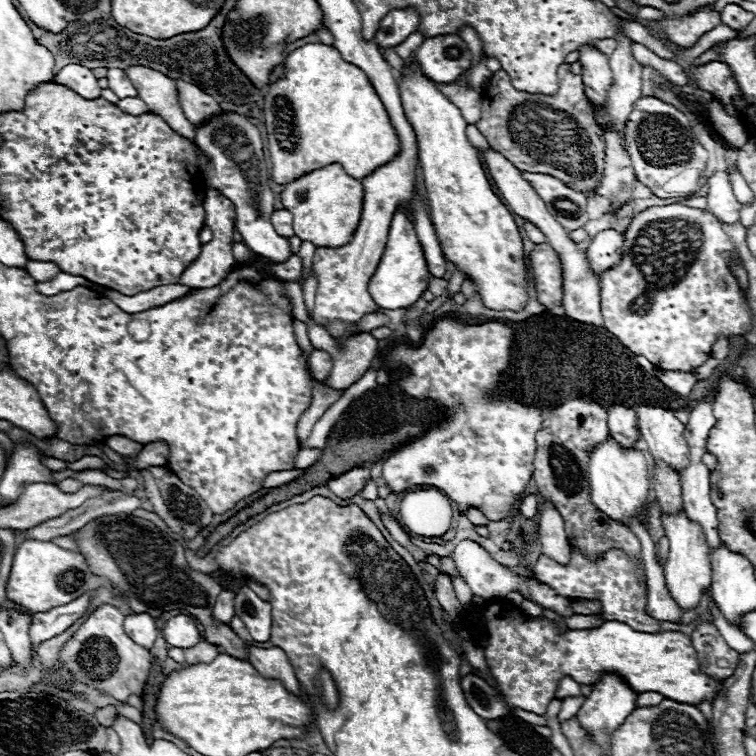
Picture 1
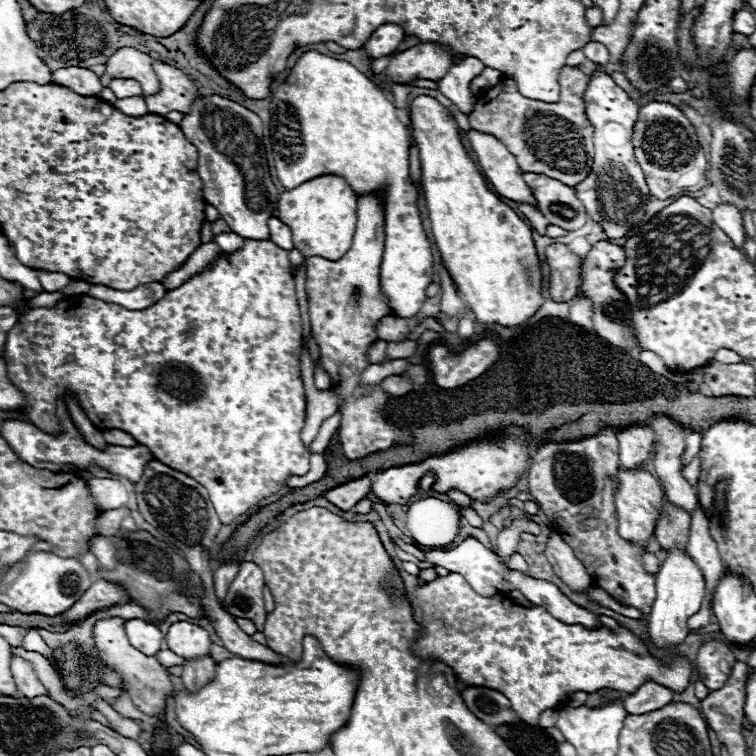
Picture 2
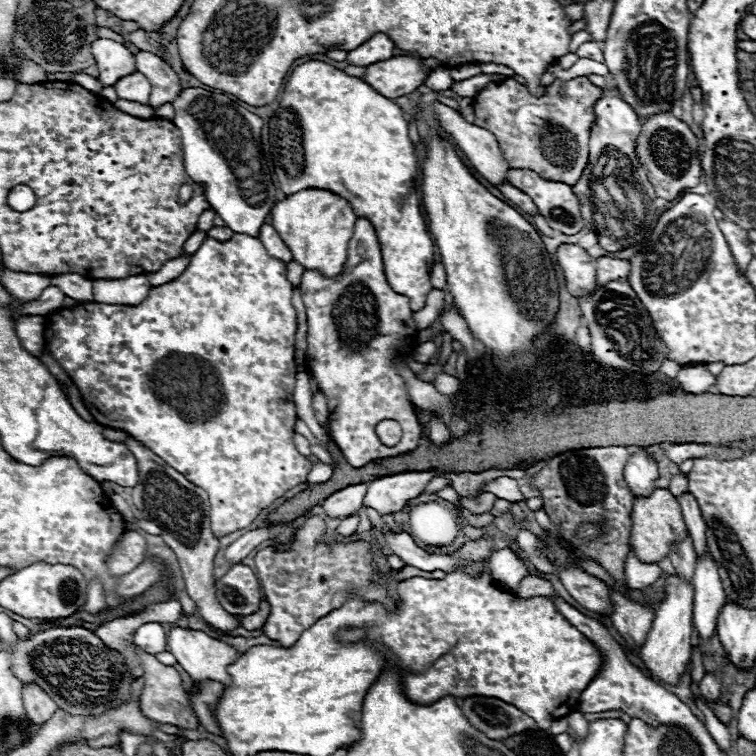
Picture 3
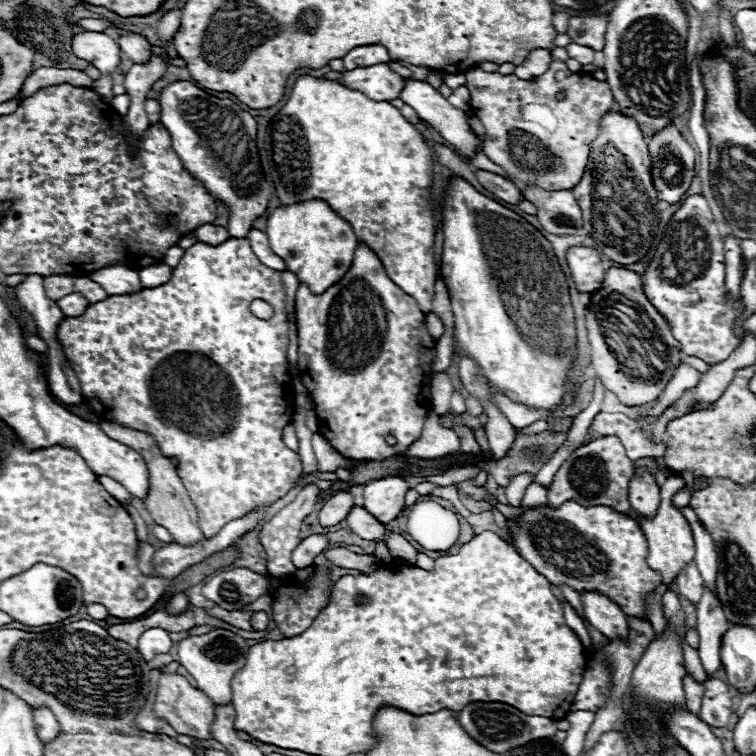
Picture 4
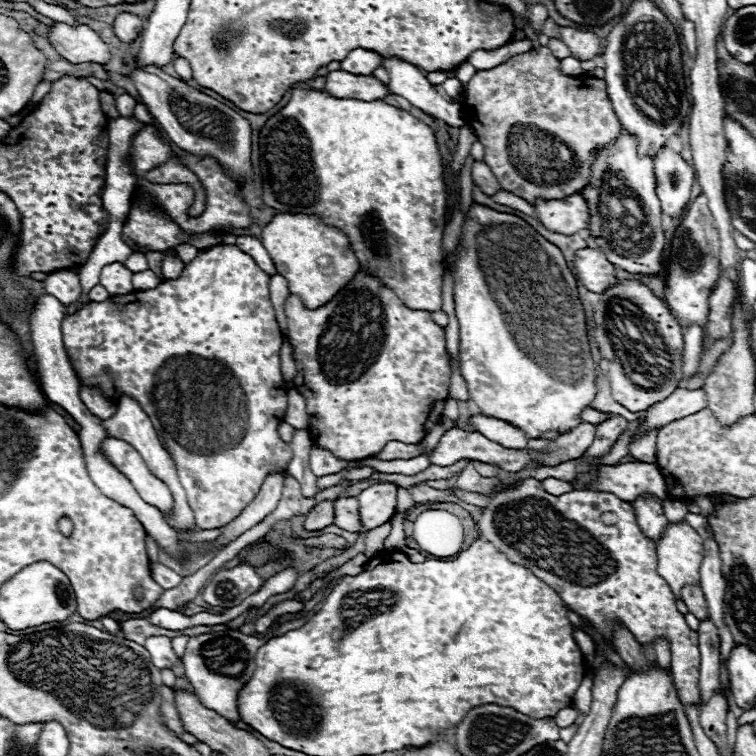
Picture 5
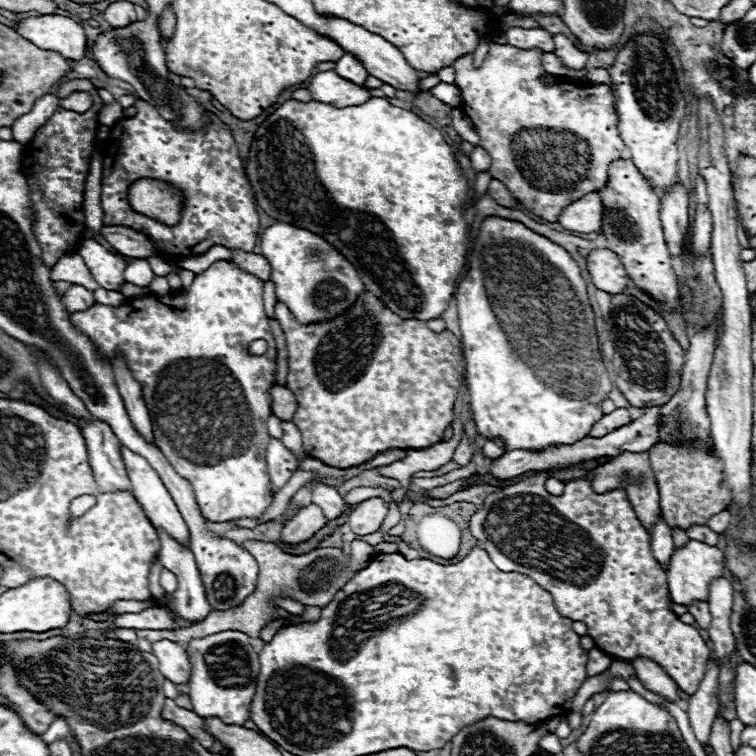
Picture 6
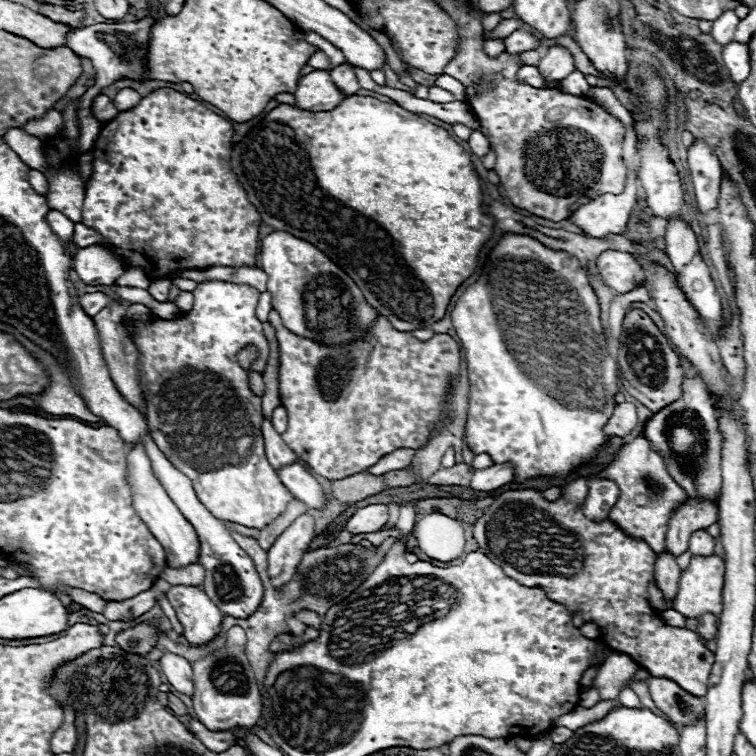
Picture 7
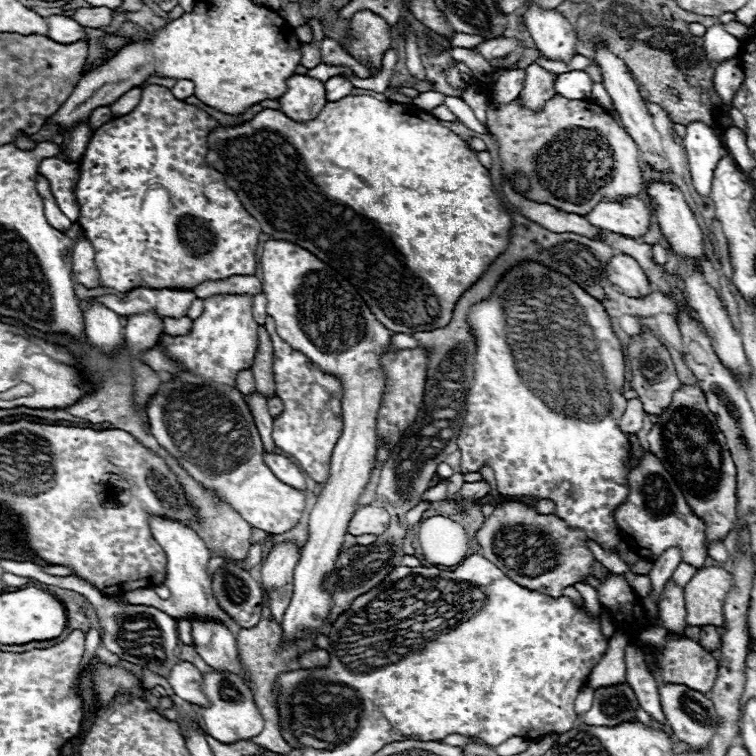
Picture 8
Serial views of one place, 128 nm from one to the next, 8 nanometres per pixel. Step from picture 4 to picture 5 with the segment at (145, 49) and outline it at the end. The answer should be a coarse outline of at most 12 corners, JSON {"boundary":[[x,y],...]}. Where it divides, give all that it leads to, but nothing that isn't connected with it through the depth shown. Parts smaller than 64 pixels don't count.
{"boundary":[[120,12],[114,32],[124,44],[132,44],[142,30],[136,14]]}

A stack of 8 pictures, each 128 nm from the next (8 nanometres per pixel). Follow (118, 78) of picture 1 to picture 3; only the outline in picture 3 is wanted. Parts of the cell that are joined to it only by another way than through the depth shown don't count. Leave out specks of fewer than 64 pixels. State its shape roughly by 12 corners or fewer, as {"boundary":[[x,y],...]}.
{"boundary":[[140,72],[114,84],[118,98],[150,104],[152,86]]}

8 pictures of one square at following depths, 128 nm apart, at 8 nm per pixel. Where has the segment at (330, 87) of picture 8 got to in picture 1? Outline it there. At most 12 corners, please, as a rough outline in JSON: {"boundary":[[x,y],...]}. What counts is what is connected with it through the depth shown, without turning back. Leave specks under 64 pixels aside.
{"boundary":[[388,12],[374,36],[380,48],[402,44],[418,26],[418,12]]}

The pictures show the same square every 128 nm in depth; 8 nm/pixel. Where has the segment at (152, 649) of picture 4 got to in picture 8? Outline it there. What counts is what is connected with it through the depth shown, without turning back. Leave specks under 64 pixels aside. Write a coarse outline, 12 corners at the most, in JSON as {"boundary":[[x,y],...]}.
{"boundary":[[178,662],[170,686],[182,700],[210,706],[202,694],[202,674],[190,662]]}

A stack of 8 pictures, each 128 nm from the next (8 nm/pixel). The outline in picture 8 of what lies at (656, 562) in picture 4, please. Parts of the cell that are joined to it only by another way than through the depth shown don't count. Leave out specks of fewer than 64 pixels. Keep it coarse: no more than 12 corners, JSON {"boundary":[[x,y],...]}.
{"boundary":[[718,566],[684,586],[686,622],[724,628],[734,580]]}

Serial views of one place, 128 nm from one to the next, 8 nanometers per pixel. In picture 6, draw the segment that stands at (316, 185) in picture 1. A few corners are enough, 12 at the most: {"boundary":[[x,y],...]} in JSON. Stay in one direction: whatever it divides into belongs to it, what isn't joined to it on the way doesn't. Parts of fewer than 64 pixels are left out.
{"boundary":[[262,232],[276,298],[296,322],[336,318],[364,284],[326,240]]}

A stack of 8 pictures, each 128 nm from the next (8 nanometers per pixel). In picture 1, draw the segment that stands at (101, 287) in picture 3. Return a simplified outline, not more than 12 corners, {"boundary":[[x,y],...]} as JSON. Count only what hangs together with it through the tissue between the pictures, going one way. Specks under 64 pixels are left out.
{"boundary":[[182,284],[156,286],[134,296],[104,288],[102,294],[124,312],[136,314],[190,292]]}

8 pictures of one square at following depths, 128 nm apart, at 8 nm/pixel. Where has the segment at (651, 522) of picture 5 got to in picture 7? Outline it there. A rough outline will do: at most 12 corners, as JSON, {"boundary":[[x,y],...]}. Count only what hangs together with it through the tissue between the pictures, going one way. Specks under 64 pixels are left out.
{"boundary":[[664,552],[656,558],[654,580],[666,602],[678,594],[680,568]]}

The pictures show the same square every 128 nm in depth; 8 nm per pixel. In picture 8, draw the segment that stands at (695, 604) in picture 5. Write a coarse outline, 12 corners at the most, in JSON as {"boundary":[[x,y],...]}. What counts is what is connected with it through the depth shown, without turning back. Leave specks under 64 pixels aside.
{"boundary":[[702,626],[698,644],[708,652],[720,648],[720,632]]}

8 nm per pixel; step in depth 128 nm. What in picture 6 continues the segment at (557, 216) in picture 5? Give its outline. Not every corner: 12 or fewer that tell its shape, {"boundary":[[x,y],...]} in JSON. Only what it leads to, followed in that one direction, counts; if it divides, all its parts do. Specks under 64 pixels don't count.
{"boundary":[[592,192],[566,206],[558,224],[574,232],[602,230],[602,196]]}

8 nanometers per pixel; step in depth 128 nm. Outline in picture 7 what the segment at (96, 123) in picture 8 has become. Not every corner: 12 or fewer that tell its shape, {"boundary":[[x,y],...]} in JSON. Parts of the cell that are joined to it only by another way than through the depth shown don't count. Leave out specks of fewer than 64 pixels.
{"boundary":[[100,94],[92,104],[92,114],[100,122],[118,116],[112,100]]}

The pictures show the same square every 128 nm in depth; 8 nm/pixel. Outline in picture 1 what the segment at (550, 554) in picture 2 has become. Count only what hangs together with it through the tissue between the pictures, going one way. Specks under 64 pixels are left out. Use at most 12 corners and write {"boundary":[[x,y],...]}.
{"boundary":[[544,502],[540,550],[568,566],[570,546],[564,522],[550,502]]}

